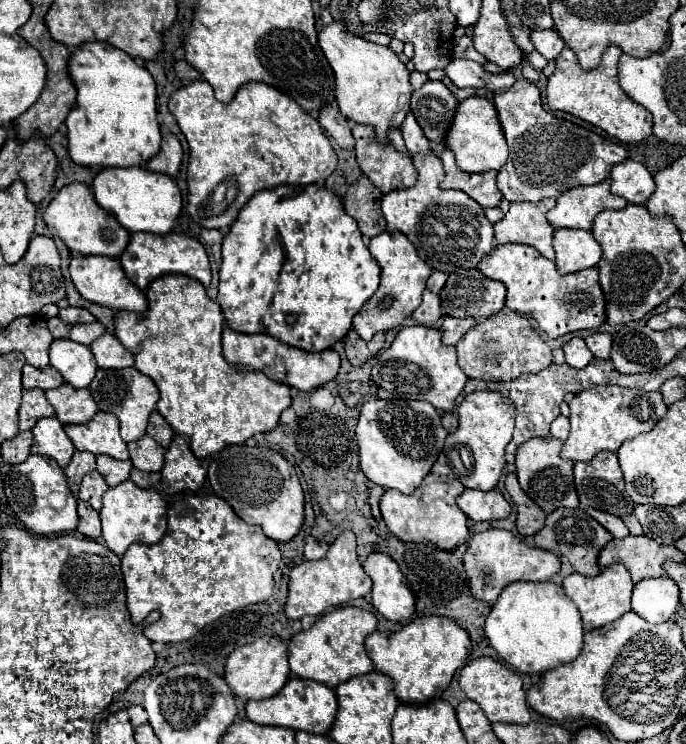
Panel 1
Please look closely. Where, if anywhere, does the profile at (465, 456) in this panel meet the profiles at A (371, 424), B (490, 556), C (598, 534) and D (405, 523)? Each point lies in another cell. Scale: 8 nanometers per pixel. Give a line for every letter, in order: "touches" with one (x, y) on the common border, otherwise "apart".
A: touches (440, 452)
B: apart
C: apart
D: touches (449, 476)

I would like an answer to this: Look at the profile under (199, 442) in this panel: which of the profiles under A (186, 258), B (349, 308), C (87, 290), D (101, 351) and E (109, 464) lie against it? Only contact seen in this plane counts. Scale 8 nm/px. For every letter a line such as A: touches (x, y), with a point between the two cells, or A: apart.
A: touches (177, 274)
B: touches (222, 311)
C: touches (138, 312)
D: touches (125, 348)
E: apart

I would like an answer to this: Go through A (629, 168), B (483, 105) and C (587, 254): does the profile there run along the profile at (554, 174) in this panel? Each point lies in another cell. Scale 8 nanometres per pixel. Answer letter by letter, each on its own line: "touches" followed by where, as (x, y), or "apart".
A: touches (616, 164)
B: touches (502, 131)
C: apart

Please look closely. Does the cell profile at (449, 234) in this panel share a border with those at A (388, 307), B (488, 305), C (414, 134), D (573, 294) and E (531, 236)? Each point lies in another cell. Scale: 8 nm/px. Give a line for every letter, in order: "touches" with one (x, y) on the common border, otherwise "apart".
A: touches (413, 245)
B: touches (463, 268)
C: touches (422, 152)
D: touches (484, 255)
E: touches (493, 234)

